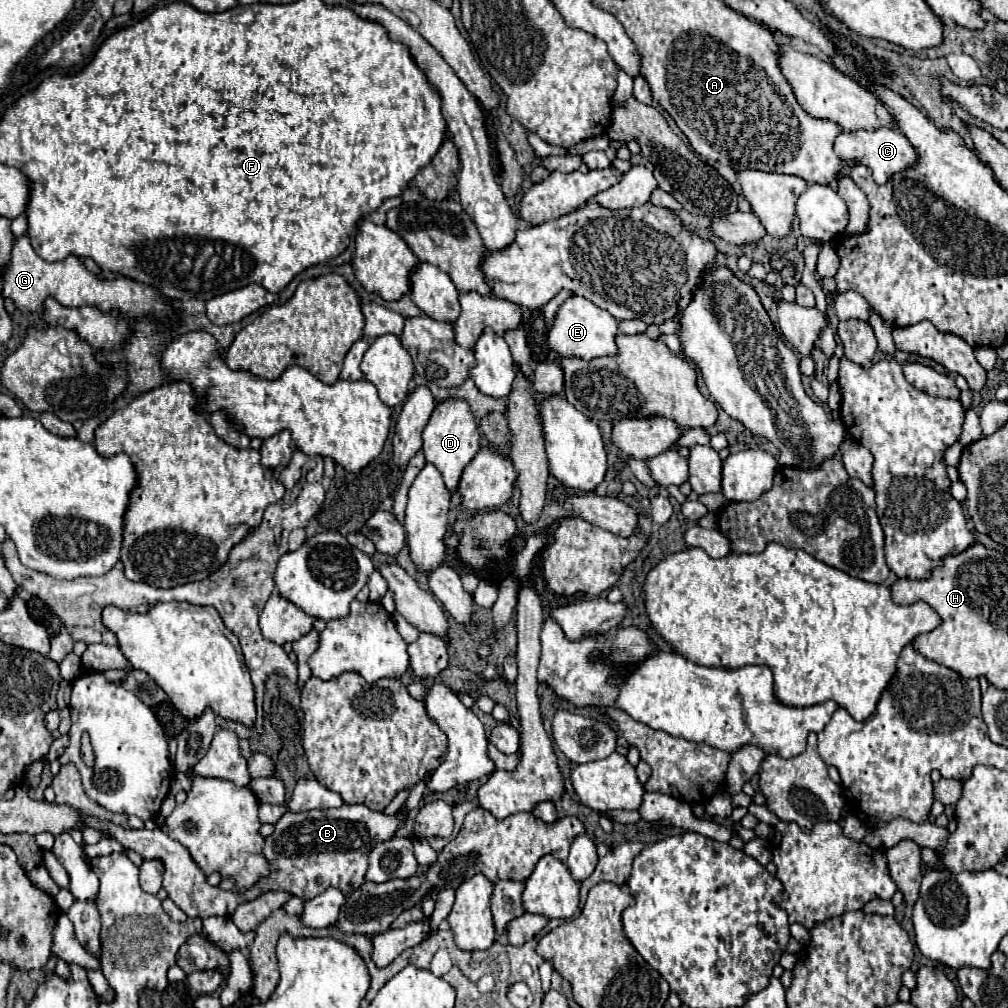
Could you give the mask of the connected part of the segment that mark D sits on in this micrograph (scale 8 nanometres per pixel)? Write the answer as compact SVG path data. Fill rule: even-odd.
M446 398L446 400L438 402L426 428L424 428L422 438L424 438L422 450L426 454L426 460L432 462L440 470L440 474L446 482L446 488L450 492L454 492L458 482L460 482L464 466L480 450L480 434L476 430L476 420L474 420L474 414L470 410L470 404L466 400L460 400L460 398Z

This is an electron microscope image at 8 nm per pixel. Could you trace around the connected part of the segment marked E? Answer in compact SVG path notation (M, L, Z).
M570 296L558 308L554 324L548 330L548 346L560 356L578 356L584 360L592 360L598 356L616 356L618 354L614 342L616 334L618 334L618 322L610 312L594 306L594 302L590 302L588 298Z

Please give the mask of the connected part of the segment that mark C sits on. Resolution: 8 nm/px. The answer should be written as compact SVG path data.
M878 128L878 130L854 130L854 132L842 132L838 134L836 142L834 142L834 152L846 160L846 162L856 162L856 164L864 164L870 166L872 176L878 184L884 184L894 172L906 170L912 164L916 164L918 154L914 150L914 146L906 140L906 136L898 130L890 130L890 128Z

